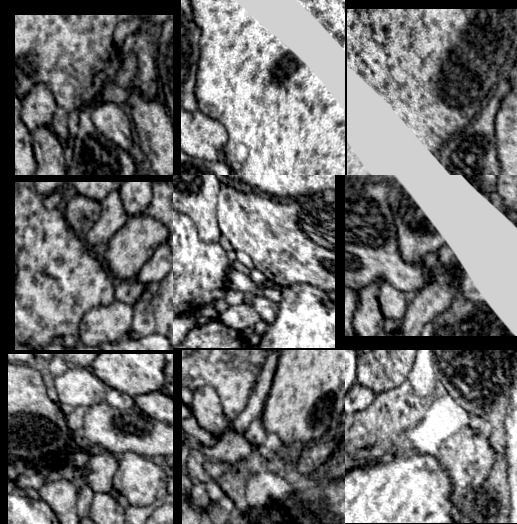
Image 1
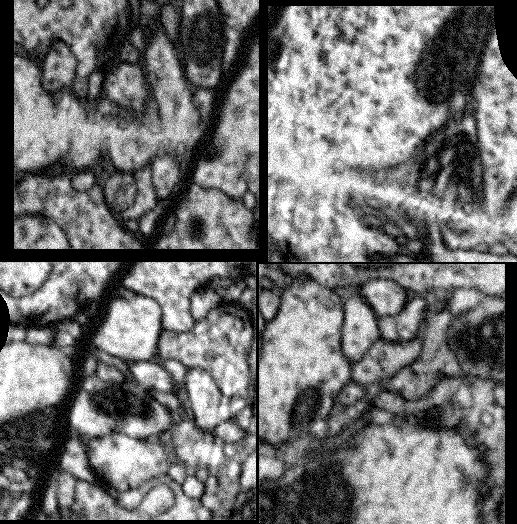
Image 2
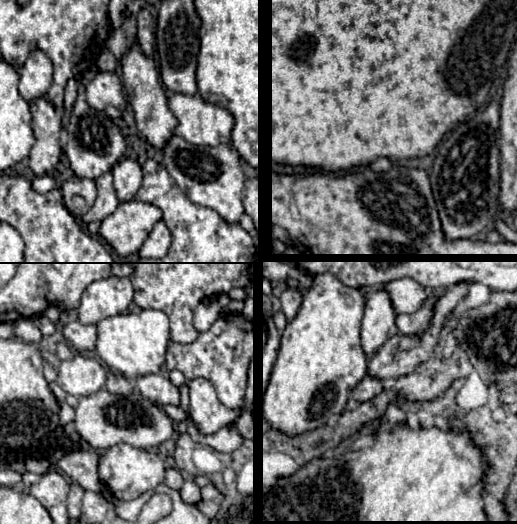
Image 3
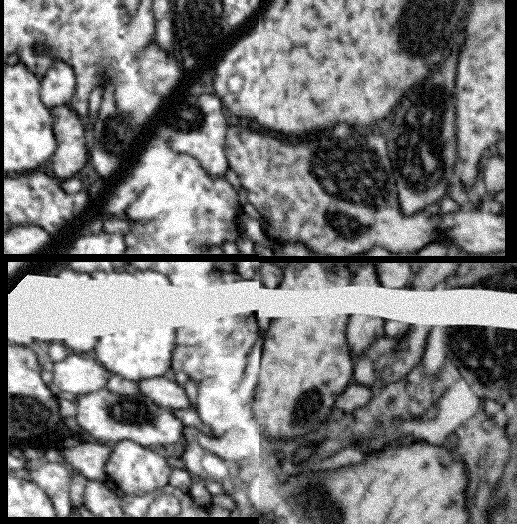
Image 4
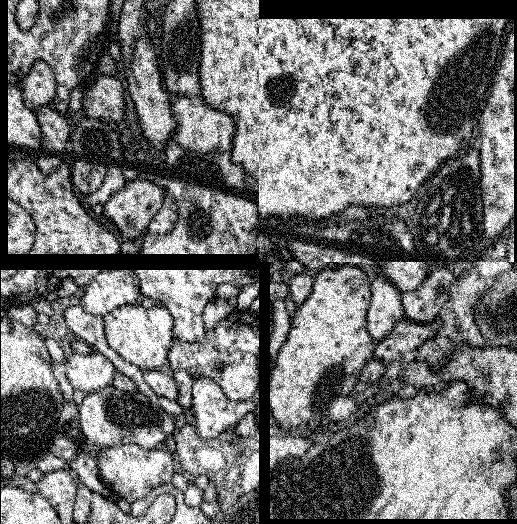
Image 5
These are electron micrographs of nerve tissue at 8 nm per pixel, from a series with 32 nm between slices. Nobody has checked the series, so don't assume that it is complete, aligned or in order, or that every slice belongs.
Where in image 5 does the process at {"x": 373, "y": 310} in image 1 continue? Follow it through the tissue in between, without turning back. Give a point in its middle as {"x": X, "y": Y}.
{"x": 385, "y": 311}

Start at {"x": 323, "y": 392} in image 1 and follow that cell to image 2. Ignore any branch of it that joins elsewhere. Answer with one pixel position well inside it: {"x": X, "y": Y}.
{"x": 301, "y": 368}

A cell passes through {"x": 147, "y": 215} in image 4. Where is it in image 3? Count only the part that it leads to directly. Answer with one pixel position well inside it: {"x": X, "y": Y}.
{"x": 158, "y": 243}

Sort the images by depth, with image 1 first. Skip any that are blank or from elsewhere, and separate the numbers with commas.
1, 4, 3, 2, 5

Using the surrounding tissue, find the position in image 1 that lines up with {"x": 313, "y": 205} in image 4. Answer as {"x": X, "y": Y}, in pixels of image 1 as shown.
{"x": 311, "y": 256}

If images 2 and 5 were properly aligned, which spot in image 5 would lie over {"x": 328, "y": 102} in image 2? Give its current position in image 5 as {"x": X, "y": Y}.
{"x": 343, "y": 137}

